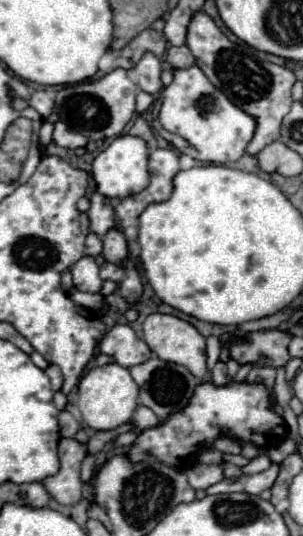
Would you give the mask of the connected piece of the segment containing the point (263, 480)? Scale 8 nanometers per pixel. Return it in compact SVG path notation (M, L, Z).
M272 464L266 472L260 472L260 474L254 474L254 476L240 476L240 478L234 478L234 480L228 480L224 478L222 482L210 486L206 492L208 494L222 494L222 492L246 492L246 494L260 494L262 490L270 488L276 480L276 474L278 474L278 464Z

